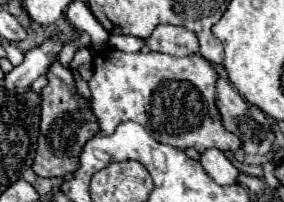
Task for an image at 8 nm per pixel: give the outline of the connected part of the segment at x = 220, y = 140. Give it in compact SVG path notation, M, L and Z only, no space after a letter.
M108 48L94 54L94 74L88 82L92 110L104 134L112 134L122 122L138 122L160 144L182 150L196 148L198 152L206 152L208 148L236 152L240 138L222 126L220 114L216 112L216 76L214 66L198 52L180 58L148 50L126 54Z

